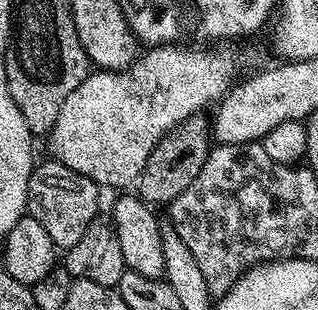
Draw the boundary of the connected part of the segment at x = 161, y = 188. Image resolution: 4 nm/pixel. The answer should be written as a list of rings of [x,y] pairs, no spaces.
[[[204,113],[192,115],[174,129],[167,131],[162,141],[158,141],[158,145],[150,153],[148,163],[144,166],[144,174],[138,180],[138,194],[145,203],[170,205],[178,196],[186,193],[194,177],[202,173],[202,165],[206,165],[206,157],[214,146],[213,130],[209,116],[206,116]]]

